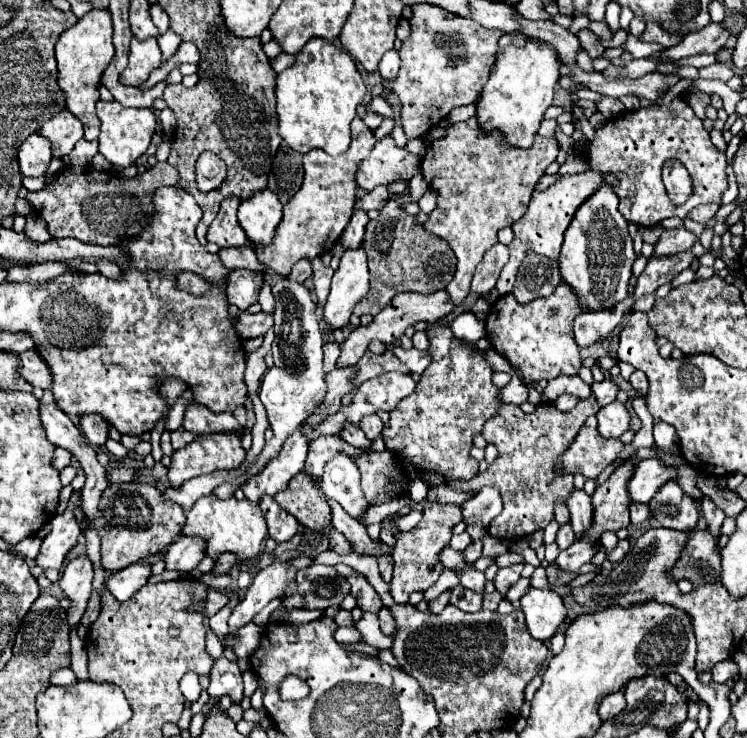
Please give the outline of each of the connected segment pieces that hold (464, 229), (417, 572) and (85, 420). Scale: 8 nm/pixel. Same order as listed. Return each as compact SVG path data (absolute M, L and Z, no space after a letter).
M476 117L454 123L444 139L430 143L422 161L424 181L438 193L438 207L430 213L426 231L446 239L458 257L454 279L446 293L454 305L464 303L470 293L470 281L484 253L498 243L498 231L516 223L528 209L534 185L544 175L544 169L556 161L558 141L536 135L532 149L504 149L500 137L480 137Z
M428 497L424 499L424 511L422 511L422 521L406 533L396 533L396 545L392 547L392 557L394 557L394 577L390 581L390 593L398 603L408 603L410 593L414 591L426 591L432 587L444 565L440 561L440 553L444 547L448 547L450 537L454 535L454 525L462 521L462 509L460 505L452 503L440 503L440 501L430 501Z
M84 415L80 421L80 429L90 445L102 447L108 439L108 425L104 423L104 417L100 415Z

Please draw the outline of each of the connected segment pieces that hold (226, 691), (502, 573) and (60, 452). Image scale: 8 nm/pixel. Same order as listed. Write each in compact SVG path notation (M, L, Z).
M226 657L216 659L210 675L208 695L212 701L220 701L226 695L232 699L232 703L242 701L242 673L236 661L228 661Z
M510 565L510 567L502 567L498 569L496 577L494 577L494 585L496 585L496 591L506 597L508 589L520 579L520 571L522 571L524 565Z
M56 449L54 451L54 459L52 459L52 467L54 469L58 469L58 471L62 471L64 467L68 467L70 465L70 459L72 459L72 455L66 451L66 449Z

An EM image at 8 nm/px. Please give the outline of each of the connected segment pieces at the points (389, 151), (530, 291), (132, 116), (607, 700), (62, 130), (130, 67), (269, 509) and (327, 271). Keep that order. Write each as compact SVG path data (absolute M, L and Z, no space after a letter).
M386 135L358 165L356 185L366 193L370 193L378 185L390 185L394 181L410 181L418 173L420 173L420 157L410 155L406 149L398 149L392 137Z
M528 251L520 263L512 295L520 305L526 305L538 297L552 295L560 283L558 261L548 261L548 257Z
M98 101L96 113L102 121L100 129L100 153L116 167L130 167L140 155L146 153L152 135L156 133L156 115L152 109L132 109L122 107L118 101Z
M622 691L612 693L612 695L604 697L604 699L602 699L602 703L600 703L600 709L598 709L600 719L602 719L602 721L608 721L608 719L612 719L614 715L618 715L624 707L626 707L624 693L622 693Z
M62 111L62 113L56 113L56 117L48 119L38 129L38 135L46 137L52 143L54 157L66 157L74 149L76 141L82 139L84 129L78 123L78 119L72 117L72 113Z
M156 39L148 41L130 41L128 49L128 65L120 73L120 83L130 87L140 87L152 69L160 67L160 47Z
M264 497L264 501L260 501L260 509L266 515L266 521L268 521L268 527L270 527L270 537L276 543L288 541L288 539L292 539L298 533L300 523L290 513L286 513L274 501L274 497Z
M316 257L311 262L313 270L314 291L318 299L318 305L324 307L329 295L331 280L334 270L330 266L325 266L320 257Z

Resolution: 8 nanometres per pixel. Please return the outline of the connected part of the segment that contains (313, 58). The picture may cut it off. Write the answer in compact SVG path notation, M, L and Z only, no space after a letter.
M310 39L296 55L294 65L276 77L278 133L286 145L298 153L322 149L340 155L350 145L350 123L356 107L364 101L366 85L352 57L324 39Z

